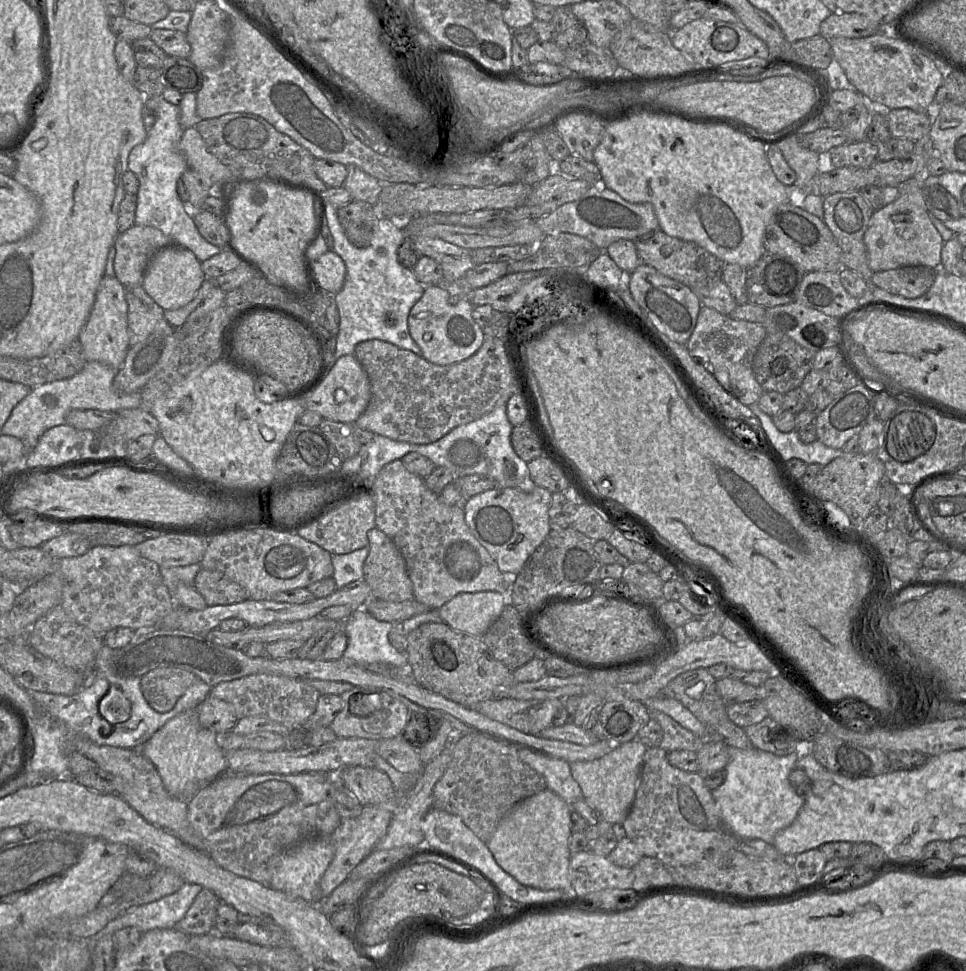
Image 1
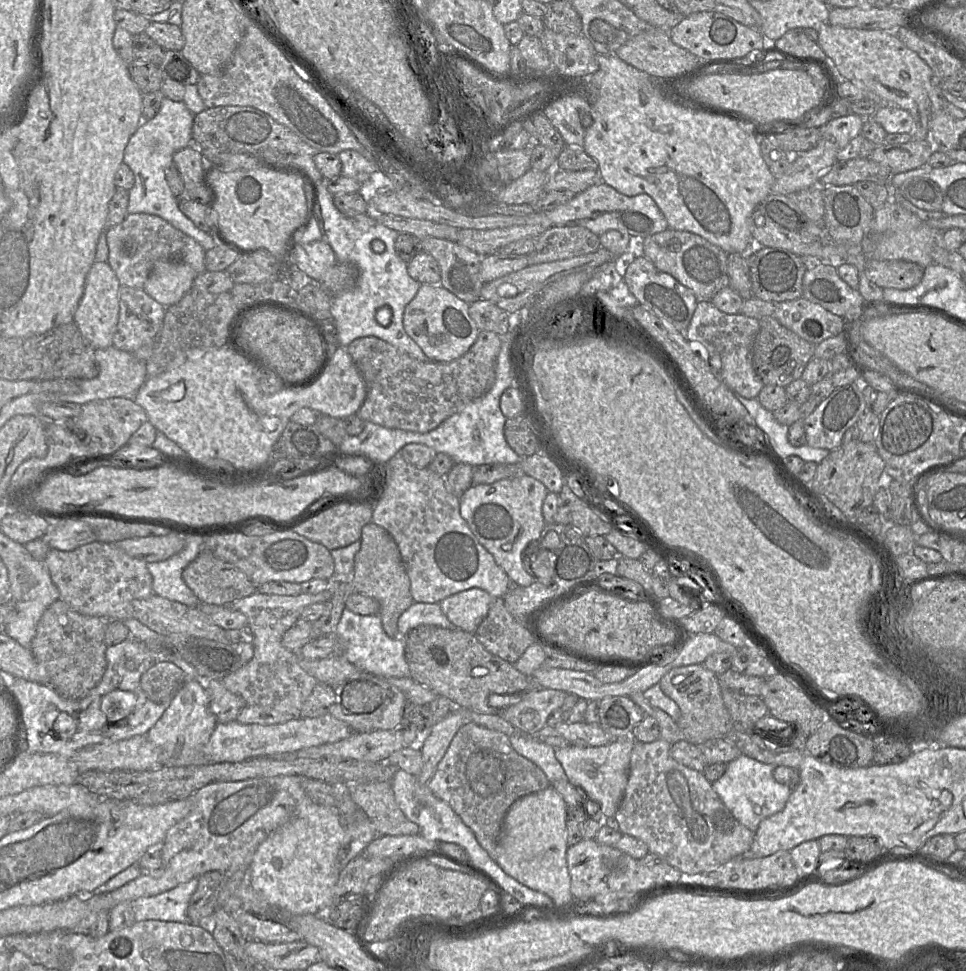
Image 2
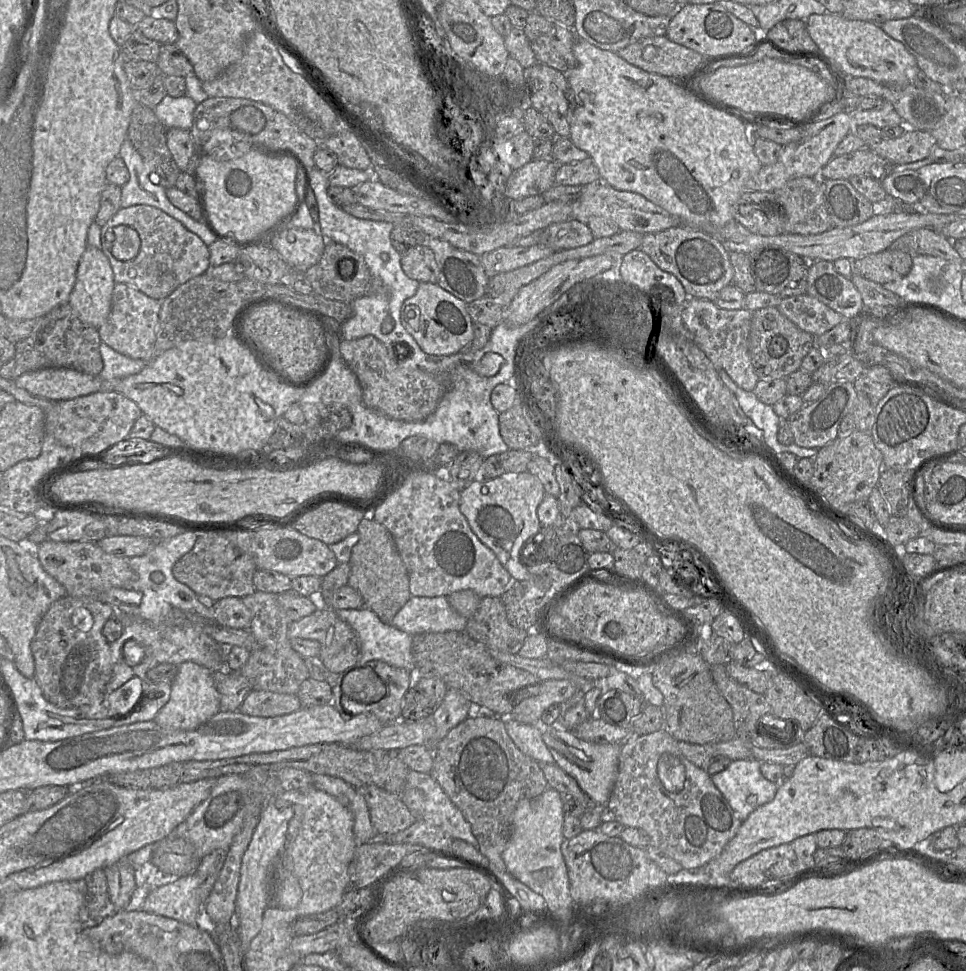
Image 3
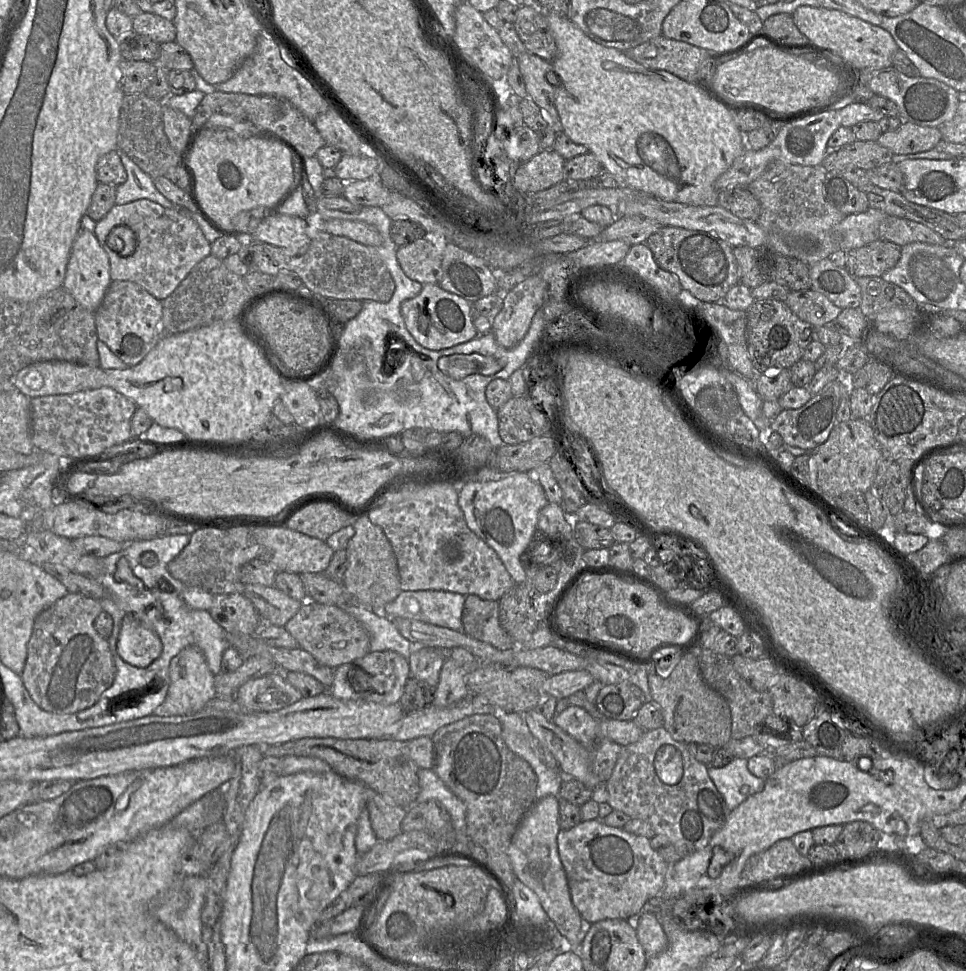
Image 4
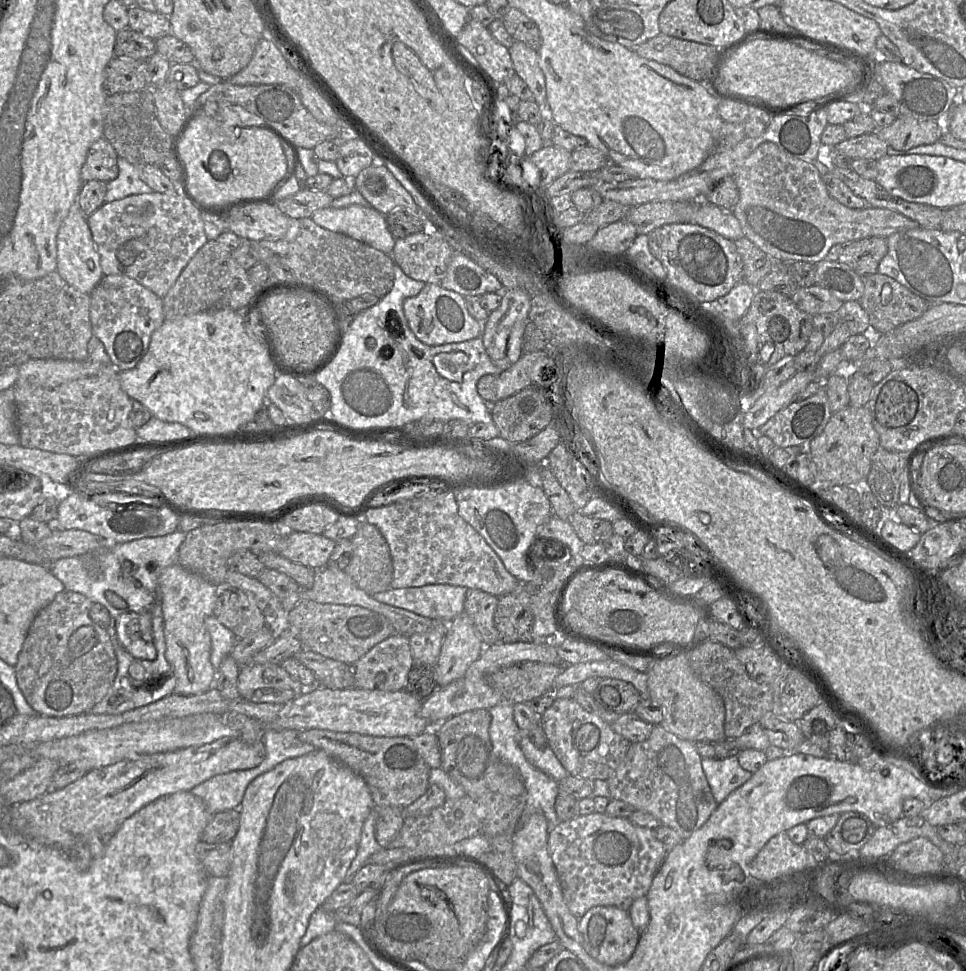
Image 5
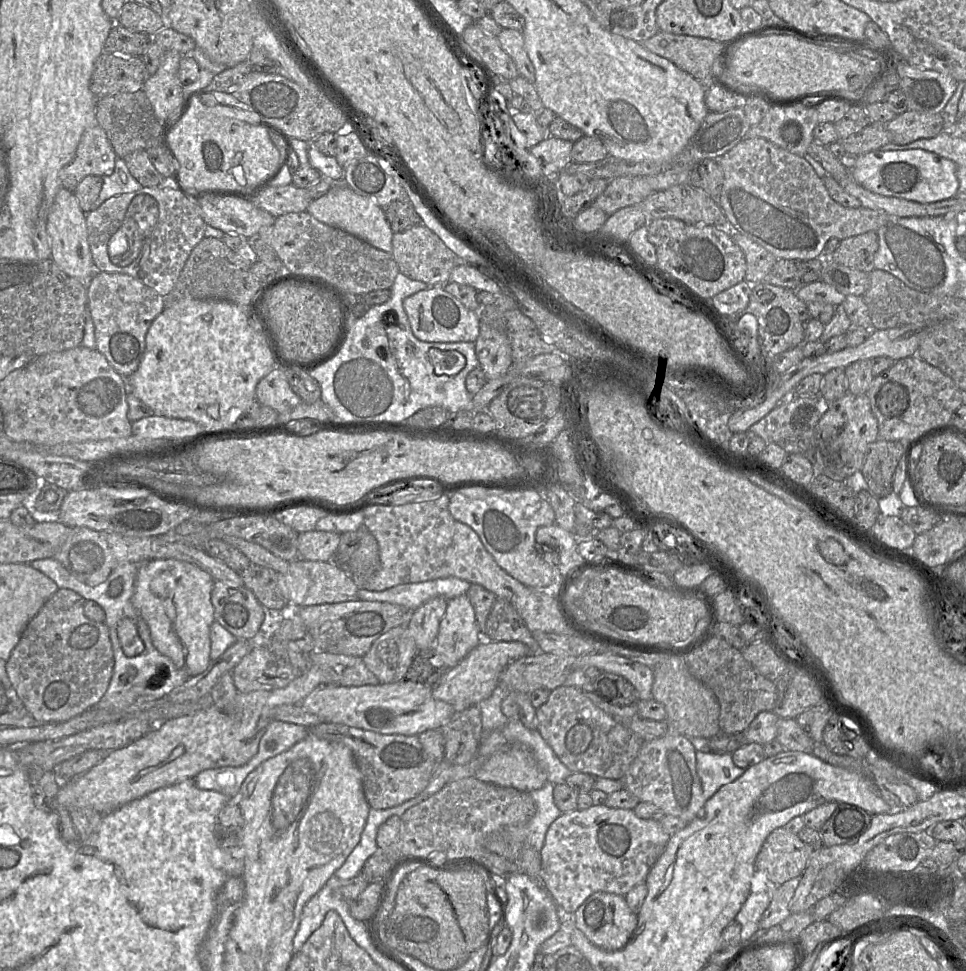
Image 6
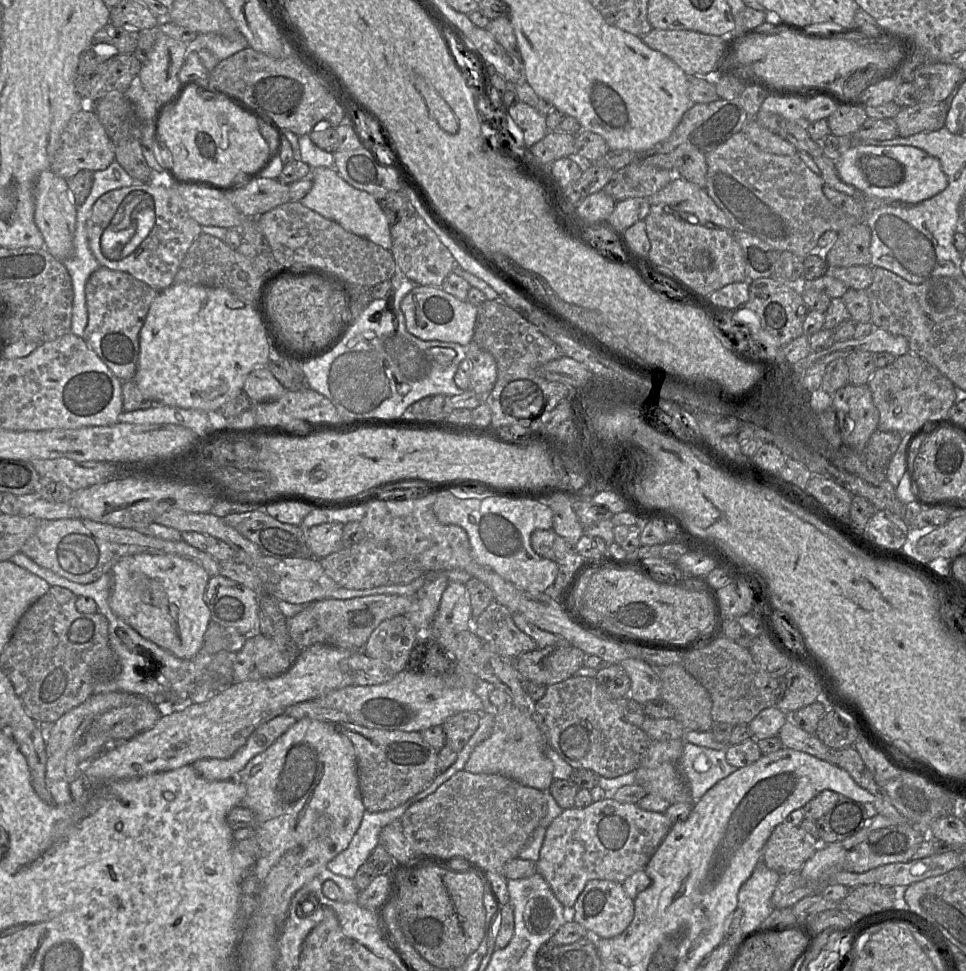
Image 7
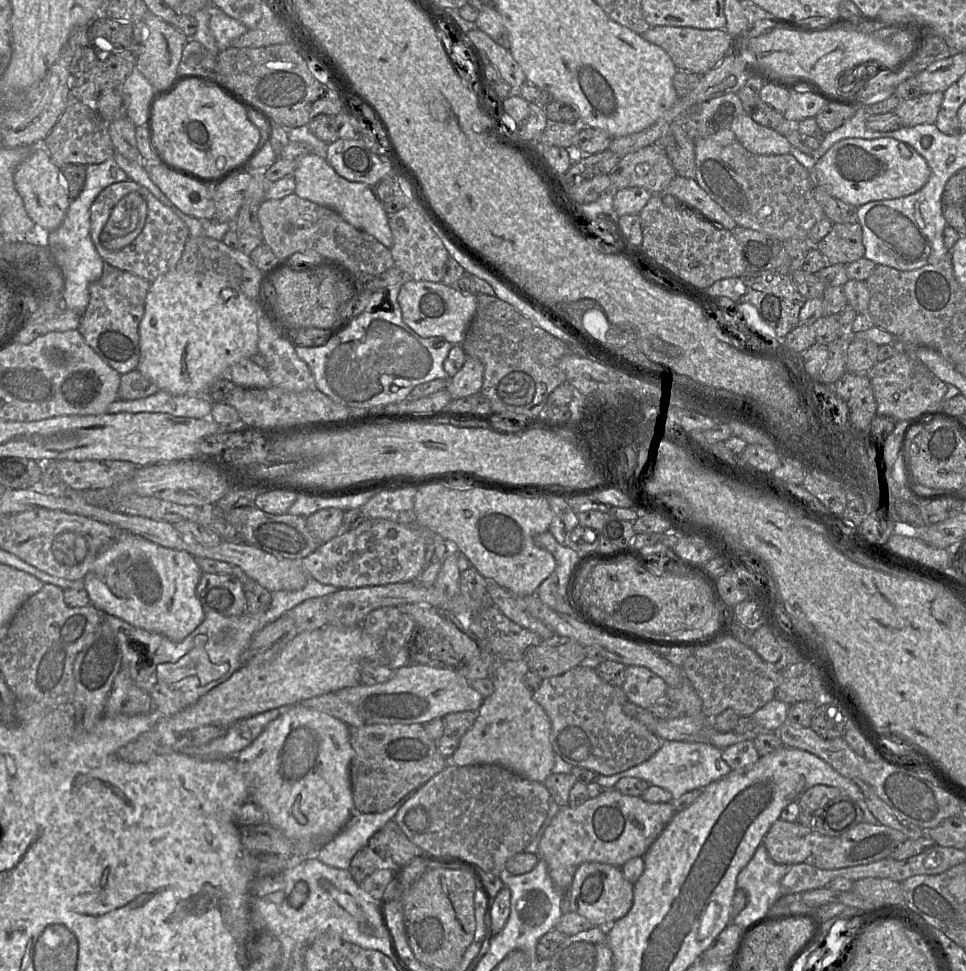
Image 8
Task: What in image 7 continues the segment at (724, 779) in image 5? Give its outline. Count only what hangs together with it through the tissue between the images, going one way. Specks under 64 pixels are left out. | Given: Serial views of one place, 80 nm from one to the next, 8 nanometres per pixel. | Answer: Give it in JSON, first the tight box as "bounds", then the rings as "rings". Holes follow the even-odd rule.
{"bounds":[681,742,737,801],"rings":[[[684,742],[681,767],[689,782],[692,801],[698,801],[720,780],[728,777],[737,768],[731,766],[725,758],[725,750],[715,750]]]}

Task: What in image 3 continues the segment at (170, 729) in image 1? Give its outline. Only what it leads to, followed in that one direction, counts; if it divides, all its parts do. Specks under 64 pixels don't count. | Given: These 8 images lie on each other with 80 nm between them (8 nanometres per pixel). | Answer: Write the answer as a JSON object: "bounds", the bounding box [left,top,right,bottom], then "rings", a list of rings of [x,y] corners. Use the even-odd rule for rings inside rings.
{"bounds":[153,661,219,731],"rings":[[[185,661],[177,666],[169,699],[153,720],[166,729],[189,731],[198,728],[218,711],[219,693],[215,688],[213,673],[193,661]]]}

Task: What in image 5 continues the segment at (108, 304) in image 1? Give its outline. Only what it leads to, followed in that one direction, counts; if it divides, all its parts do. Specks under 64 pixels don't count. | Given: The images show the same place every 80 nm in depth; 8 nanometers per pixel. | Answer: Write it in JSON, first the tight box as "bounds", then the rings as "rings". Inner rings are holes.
{"bounds":[57,198,104,294],"rings":[[[77,198],[58,230],[57,271],[69,285],[86,294],[90,294],[104,276],[100,255],[93,241],[87,219],[82,215],[82,210],[77,203]]]}

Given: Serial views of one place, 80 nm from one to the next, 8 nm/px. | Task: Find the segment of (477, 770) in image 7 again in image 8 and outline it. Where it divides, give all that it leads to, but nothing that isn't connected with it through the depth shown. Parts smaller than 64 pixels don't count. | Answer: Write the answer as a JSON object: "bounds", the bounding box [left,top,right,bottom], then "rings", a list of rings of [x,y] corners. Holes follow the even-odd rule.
{"bounds":[450,660,555,783],"rings":[[[506,660],[499,663],[491,678],[494,691],[484,698],[478,709],[478,716],[473,726],[459,740],[459,745],[450,757],[455,765],[467,766],[478,764],[499,765],[521,775],[529,780],[544,783],[546,778],[553,773],[555,765],[555,752],[551,743],[551,721],[542,706],[533,698],[533,692],[525,684],[527,666],[522,660]]]}

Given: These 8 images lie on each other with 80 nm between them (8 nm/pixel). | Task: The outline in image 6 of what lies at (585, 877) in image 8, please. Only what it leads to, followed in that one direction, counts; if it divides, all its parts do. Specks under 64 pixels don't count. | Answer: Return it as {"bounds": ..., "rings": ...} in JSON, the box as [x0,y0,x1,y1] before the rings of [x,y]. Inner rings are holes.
{"bounds":[575,892,637,951],"rings":[[[606,892],[590,895],[575,912],[577,927],[597,947],[616,951],[623,949],[637,927],[637,915],[629,908],[625,897]]]}

